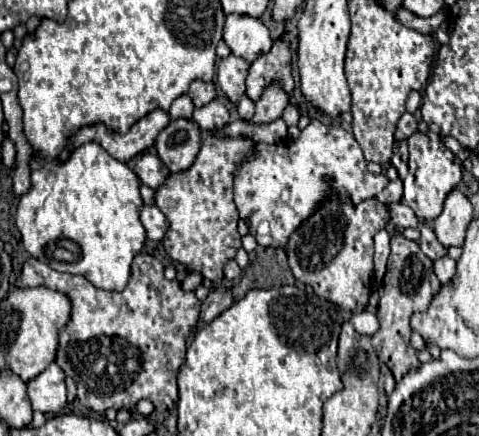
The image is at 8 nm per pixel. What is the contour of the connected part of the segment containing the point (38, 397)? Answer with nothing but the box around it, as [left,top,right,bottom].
[27,363,65,413]

